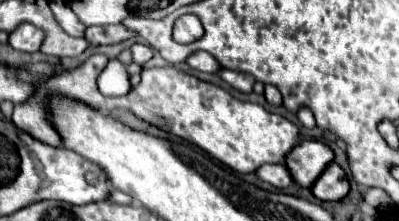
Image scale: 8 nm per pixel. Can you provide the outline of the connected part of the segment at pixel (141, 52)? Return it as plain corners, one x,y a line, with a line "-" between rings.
134,44
132,46
132,58
136,64
146,64
152,58
152,48
148,48
146,44

